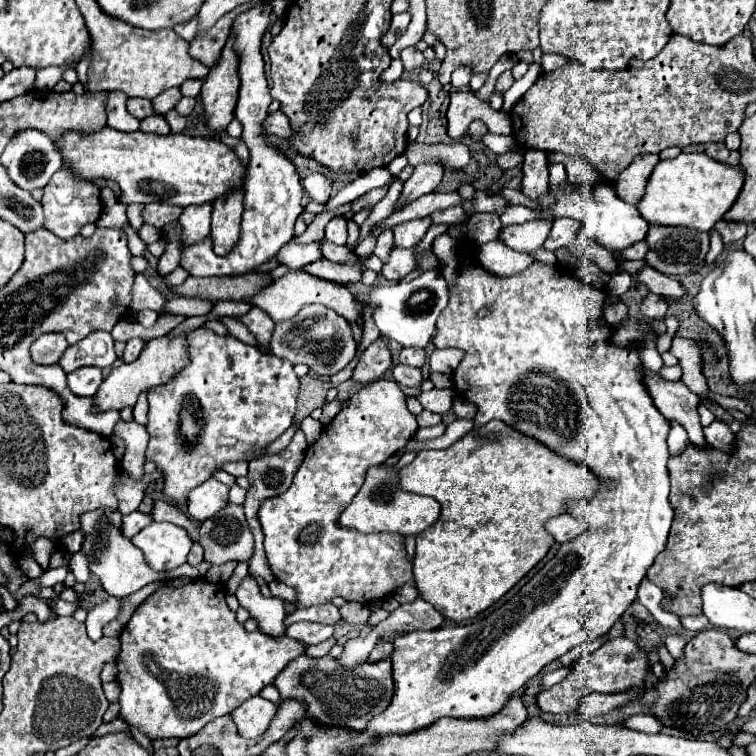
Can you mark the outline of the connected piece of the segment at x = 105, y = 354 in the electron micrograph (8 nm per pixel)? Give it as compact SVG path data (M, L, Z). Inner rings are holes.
M93 332L85 340L69 346L65 356L59 360L59 366L69 374L83 366L97 366L109 368L117 360L113 350L113 338L109 332Z

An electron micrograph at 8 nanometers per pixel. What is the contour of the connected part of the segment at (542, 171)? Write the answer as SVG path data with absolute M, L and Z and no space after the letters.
M525 150L523 160L523 188L521 192L531 200L539 200L549 192L547 154L541 150Z

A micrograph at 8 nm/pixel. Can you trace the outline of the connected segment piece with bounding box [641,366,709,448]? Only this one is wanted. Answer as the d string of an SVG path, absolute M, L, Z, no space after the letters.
M641 366L641 372L643 372L643 384L649 396L653 398L653 404L659 408L659 412L669 422L681 424L687 430L691 444L697 444L699 448L709 446L703 436L703 426L699 424L699 414L697 414L697 406L701 398L693 394L681 380L669 382L645 370L643 366Z

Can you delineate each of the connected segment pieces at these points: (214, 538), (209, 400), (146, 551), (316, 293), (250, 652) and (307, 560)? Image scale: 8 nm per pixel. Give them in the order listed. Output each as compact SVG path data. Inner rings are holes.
M227 504L213 516L213 520L205 520L201 524L201 546L205 548L205 560L215 566L215 564L225 564L225 562L249 562L253 556L253 534L249 532L245 514L241 506Z
M197 328L189 334L189 358L191 364L169 384L149 392L149 446L147 460L153 460L165 474L163 494L167 500L185 504L185 496L191 488L211 478L213 470L219 470L229 460L249 460L251 452L271 444L293 422L295 400L299 390L299 378L293 372L293 364L277 356L261 354L257 346L247 346L233 336L217 336L213 330Z
M151 522L131 540L145 556L147 564L157 572L169 572L187 562L191 538L171 522Z
M303 270L287 272L285 276L273 280L273 282L271 282L269 286L265 286L259 294L253 294L253 296L251 296L249 300L245 300L245 302L249 302L251 306L257 306L257 308L261 308L261 310L265 310L265 312L273 318L273 322L289 320L289 318L293 318L305 304L319 302L319 304L323 304L323 306L327 306L327 308L333 308L333 310L335 310L337 314L341 314L345 320L349 320L349 322L357 324L359 328L363 328L363 320L361 320L363 316L361 316L361 312L357 310L351 292L349 292L343 284L335 284L335 282L329 282L329 280L321 280L321 278L311 276L311 274L303 272Z
M193 580L181 588L163 584L135 610L119 640L121 652L117 658L117 682L121 686L121 718L137 726L151 740L187 738L207 722L231 714L247 698L259 694L267 684L273 684L275 676L287 666L287 662L301 656L305 650L305 644L287 636L271 638L263 632L247 632L243 624L235 620L235 612L231 612L225 602L225 586L203 580Z
M375 380L375 382L371 382L369 386L361 388L361 390L351 398L351 406L345 408L345 410L341 410L341 412L331 420L331 424L323 428L321 438L319 438L313 446L309 446L307 456L305 456L301 468L297 470L297 474L295 474L293 484L289 486L289 490L283 492L283 494L279 494L279 496L275 496L275 498L267 498L267 500L261 502L261 506L259 506L259 522L261 522L263 532L265 532L265 552L267 552L267 560L269 560L269 564L271 564L271 570L273 570L275 578L277 578L279 582L283 582L283 584L295 588L295 590L299 592L299 608L307 608L307 606L315 606L315 604L325 604L325 602L331 602L331 598L335 598L335 596L341 596L341 598L345 598L347 602L359 602L359 604L365 604L365 602L367 602L367 604L371 604L371 602L389 598L397 588L401 588L403 584L407 584L407 582L413 580L413 572L411 572L411 570L413 570L413 562L411 562L411 558L407 558L407 552L405 552L405 538L403 538L401 534L397 534L397 532L395 532L395 534L393 534L393 532L361 534L361 532L357 532L357 530L353 530L353 528L343 528L343 526L339 526L339 514L349 506L349 502L353 500L353 496L359 492L359 488L361 488L361 484L363 484L363 480L365 480L367 468L369 468L369 466L375 466L375 464L383 464L387 458L391 458L399 448L403 448L403 446L411 440L411 436L415 434L415 430L417 430L417 420L415 420L415 416L407 410L407 406L405 406L405 394L401 392L401 388L399 388L397 384L393 384L393 380Z

